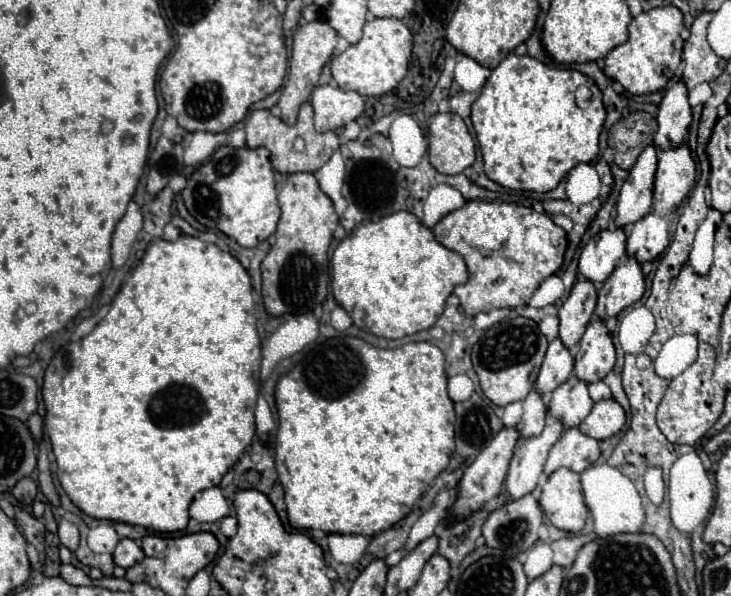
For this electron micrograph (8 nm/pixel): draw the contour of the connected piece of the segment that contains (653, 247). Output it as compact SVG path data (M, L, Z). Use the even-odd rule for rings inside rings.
M647 214L627 230L627 254L641 264L657 258L669 244L669 220L657 214Z

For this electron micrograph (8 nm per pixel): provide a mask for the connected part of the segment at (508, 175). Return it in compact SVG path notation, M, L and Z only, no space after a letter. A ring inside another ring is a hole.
M511 52L489 76L479 98L471 106L471 120L477 134L477 142L483 154L485 174L513 190L531 192L549 192L553 190L561 178L577 164L589 163L597 158L599 150L599 134L606 119L606 110L601 104L601 90L581 72L557 65L541 64L531 56L519 56ZM589 86L593 92L591 104L581 110L575 104L575 88Z

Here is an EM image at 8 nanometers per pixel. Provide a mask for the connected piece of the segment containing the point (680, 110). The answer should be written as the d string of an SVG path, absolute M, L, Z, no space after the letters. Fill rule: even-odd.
M677 80L669 90L665 90L663 100L659 104L657 112L659 130L653 140L657 150L679 146L685 140L689 124L691 124L691 106L687 102L687 86L683 80Z

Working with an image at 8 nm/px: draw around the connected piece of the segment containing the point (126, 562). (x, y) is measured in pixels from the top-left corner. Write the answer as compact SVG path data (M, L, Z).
M121 538L115 552L113 552L113 560L117 566L123 568L131 568L133 564L143 560L143 550L135 544L135 540L131 538Z

